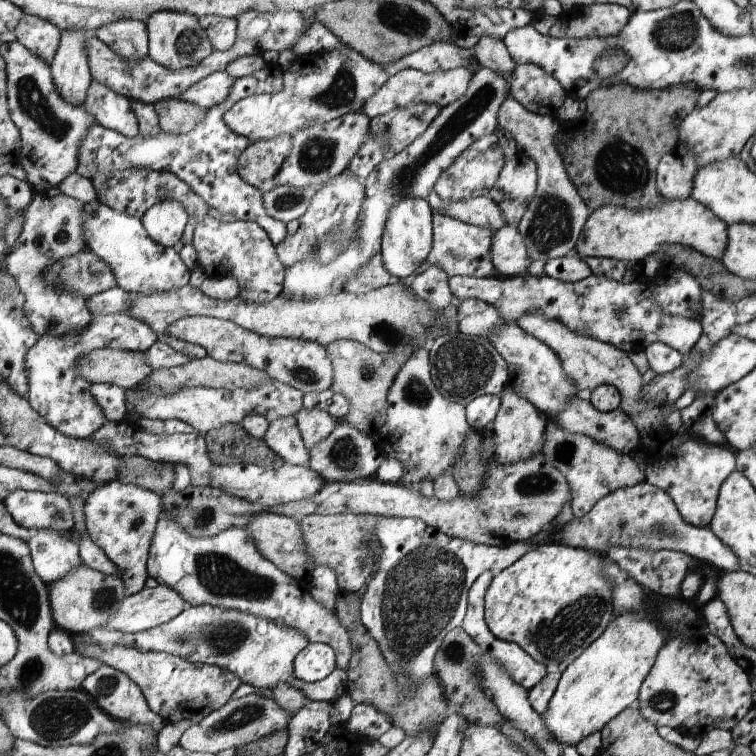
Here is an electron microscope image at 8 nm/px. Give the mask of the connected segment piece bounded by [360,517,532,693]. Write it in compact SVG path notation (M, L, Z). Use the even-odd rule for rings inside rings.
M379 517L375 522L375 534L383 546L383 554L371 577L364 586L360 605L360 618L367 631L375 638L389 669L395 673L400 687L412 693L424 681L436 676L435 661L448 633L463 624L470 600L471 586L475 580L489 570L497 575L507 566L514 564L531 544L518 541L504 547L473 543L441 533L414 517Z

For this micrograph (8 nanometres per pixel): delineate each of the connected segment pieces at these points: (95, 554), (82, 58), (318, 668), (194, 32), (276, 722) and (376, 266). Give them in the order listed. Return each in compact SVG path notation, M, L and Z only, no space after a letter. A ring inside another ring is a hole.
M71 499L75 514L74 532L78 534L79 553L83 562L107 575L116 575L116 565L104 554L104 551L90 538L85 527L85 504L78 499Z
M63 31L59 48L51 62L56 92L71 105L82 105L92 85L85 46L94 31Z
M310 643L295 658L294 677L304 682L318 683L338 666L334 648L326 643Z
M158 11L148 18L147 33L149 36L149 57L170 70L192 68L215 52L208 38L207 31L200 26L199 19L188 13Z
M251 693L239 699L230 700L218 710L212 711L198 724L190 725L180 737L179 745L187 751L214 753L215 755L229 748L243 747L262 737L267 737L280 729L286 729L289 712L285 711L274 699Z
M378 253L371 258L371 262L363 267L354 280L348 280L348 286L345 283L345 290L354 294L369 293L396 282L397 279L392 276L383 262L382 253Z

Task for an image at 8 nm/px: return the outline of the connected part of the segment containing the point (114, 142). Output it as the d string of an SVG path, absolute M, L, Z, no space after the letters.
M278 63L267 64L262 70L253 72L236 80L232 94L226 101L208 109L204 120L189 133L170 134L160 131L156 136L128 138L119 132L103 127L94 122L87 130L87 135L79 142L79 165L76 173L92 178L95 173L110 177L126 169L148 169L174 173L181 181L190 186L192 193L202 198L212 208L221 213L237 216L241 221L259 223L271 241L279 245L287 238L287 226L281 220L270 216L263 201L264 192L248 183L238 171L239 158L248 148L248 140L237 135L226 123L226 112L239 100L250 95L262 93L276 94L283 87L284 70Z

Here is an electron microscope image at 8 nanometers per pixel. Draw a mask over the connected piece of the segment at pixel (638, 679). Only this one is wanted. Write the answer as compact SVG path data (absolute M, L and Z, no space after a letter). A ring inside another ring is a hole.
M624 611L618 614L614 621L604 629L600 638L596 639L582 656L578 658L562 674L556 689L547 706L547 711L540 715L546 723L547 729L553 737L561 743L570 746L578 744L586 736L602 730L613 718L619 716L624 709L638 701L639 690L643 686L648 673L651 672L658 656L659 650L669 638L669 631L664 630L659 622L648 616L644 611Z

